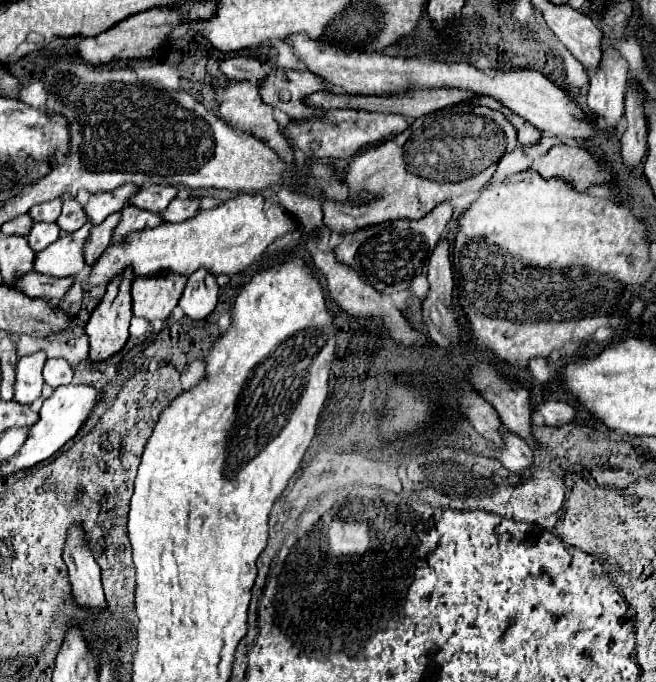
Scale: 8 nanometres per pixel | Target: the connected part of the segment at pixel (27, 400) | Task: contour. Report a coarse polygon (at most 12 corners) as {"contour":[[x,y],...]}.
{"contour":[[45,352],[17,362],[13,400],[31,404],[41,396]]}

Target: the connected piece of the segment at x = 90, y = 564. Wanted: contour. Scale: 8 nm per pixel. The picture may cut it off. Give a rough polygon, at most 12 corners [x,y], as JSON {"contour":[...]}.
{"contour":[[81,524],[67,530],[63,560],[75,600],[103,610],[101,568]]}

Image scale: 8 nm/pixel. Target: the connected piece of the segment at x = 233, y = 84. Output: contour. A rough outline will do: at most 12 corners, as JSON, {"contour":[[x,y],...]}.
{"contour":[[229,80],[219,114],[293,162],[255,80]]}

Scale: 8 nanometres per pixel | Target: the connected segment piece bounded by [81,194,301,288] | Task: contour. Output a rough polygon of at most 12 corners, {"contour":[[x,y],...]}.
{"contour":[[241,194],[109,246],[83,288],[135,276],[237,274],[301,242]]}

